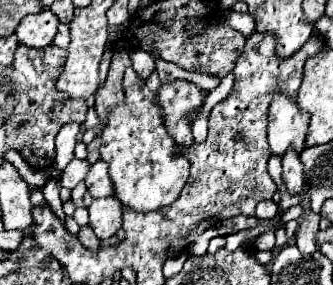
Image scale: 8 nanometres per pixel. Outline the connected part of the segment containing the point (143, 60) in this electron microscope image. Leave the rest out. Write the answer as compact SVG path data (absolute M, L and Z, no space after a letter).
M134 50L134 52L130 52L130 58L132 58L132 68L140 74L140 78L146 80L150 76L150 72L154 70L152 56L144 50Z

